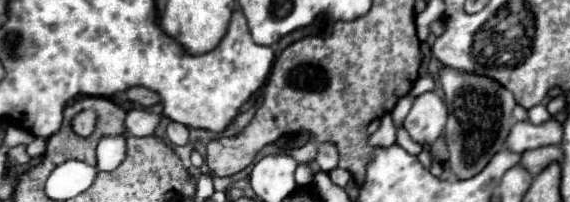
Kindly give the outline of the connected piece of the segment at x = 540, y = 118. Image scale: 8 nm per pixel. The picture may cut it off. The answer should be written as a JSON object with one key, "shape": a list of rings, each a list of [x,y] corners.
{"shape":[[[536,105],[536,107],[530,107],[528,109],[528,121],[534,123],[534,125],[540,125],[544,121],[548,121],[552,115],[546,111],[544,105]]]}

